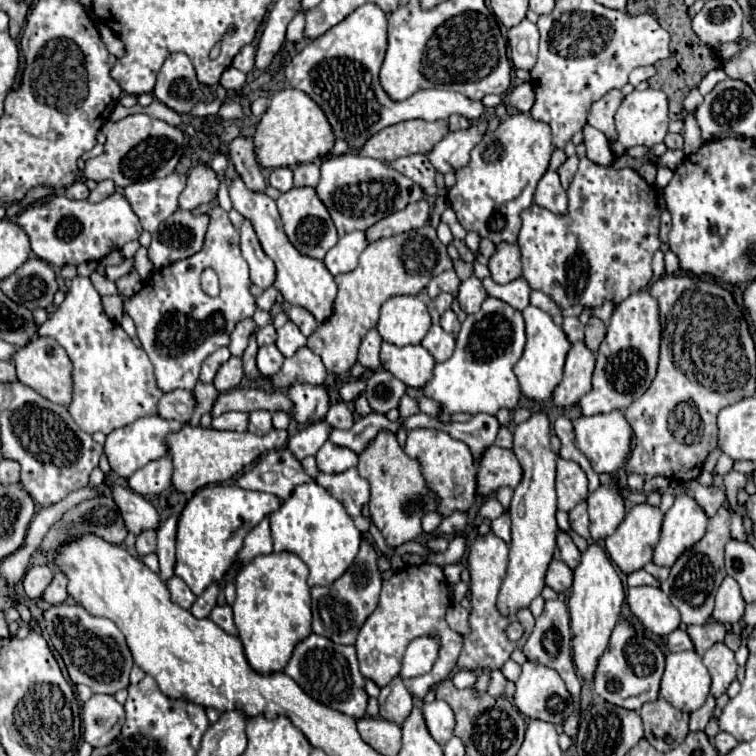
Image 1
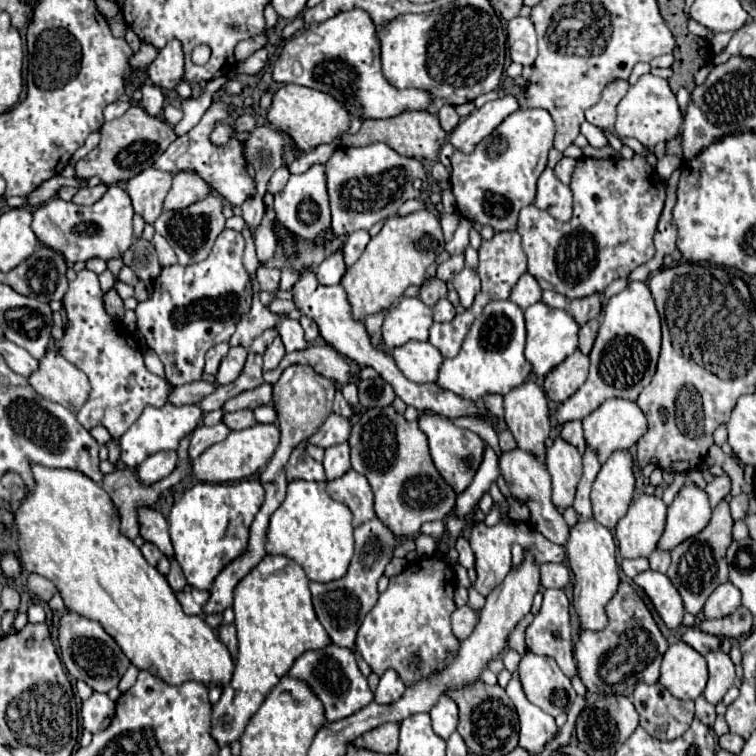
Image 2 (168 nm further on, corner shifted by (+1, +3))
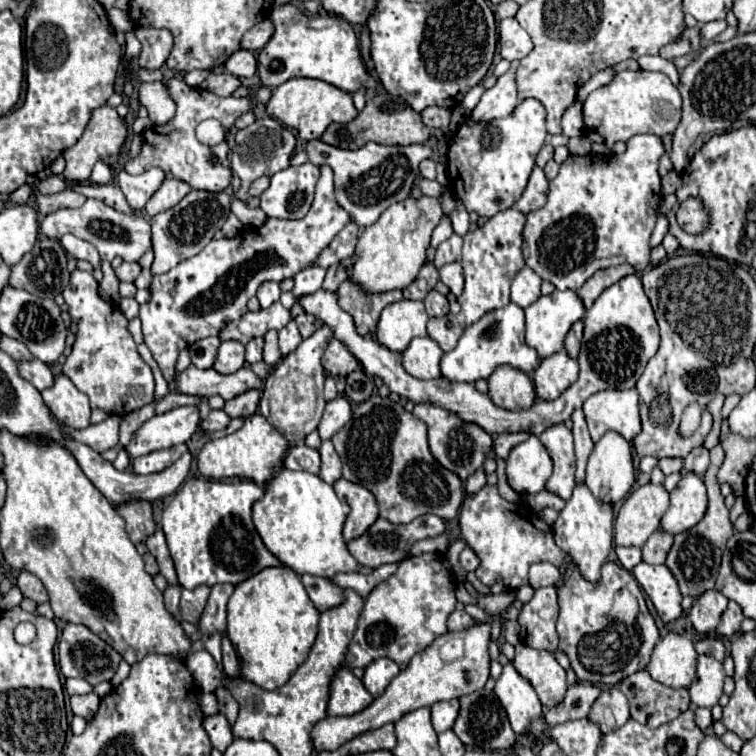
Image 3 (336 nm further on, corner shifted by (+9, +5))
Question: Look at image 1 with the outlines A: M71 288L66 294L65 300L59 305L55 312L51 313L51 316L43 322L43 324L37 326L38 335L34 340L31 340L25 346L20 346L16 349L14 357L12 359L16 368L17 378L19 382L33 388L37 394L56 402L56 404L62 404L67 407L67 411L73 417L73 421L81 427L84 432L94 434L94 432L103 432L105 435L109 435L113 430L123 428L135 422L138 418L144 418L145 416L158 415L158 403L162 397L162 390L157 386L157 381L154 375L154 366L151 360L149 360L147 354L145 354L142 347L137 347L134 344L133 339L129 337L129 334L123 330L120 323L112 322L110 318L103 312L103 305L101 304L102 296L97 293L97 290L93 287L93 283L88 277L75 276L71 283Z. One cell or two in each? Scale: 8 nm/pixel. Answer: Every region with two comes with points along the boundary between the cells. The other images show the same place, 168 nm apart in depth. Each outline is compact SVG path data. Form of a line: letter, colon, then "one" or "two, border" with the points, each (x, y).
A: two, border (37, 336), (47, 334), (52, 337), (70, 360), (72, 366), (71, 399), (66, 406)

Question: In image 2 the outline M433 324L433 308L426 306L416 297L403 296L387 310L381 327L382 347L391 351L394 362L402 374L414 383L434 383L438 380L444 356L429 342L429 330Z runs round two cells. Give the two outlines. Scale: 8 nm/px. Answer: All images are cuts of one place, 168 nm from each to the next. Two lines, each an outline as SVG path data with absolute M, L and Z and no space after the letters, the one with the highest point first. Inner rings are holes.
M403 296L387 310L381 327L382 347L391 351L410 341L429 341L433 308L416 297Z
M410 341L391 349L394 362L402 374L414 383L434 383L438 380L444 356L429 341Z

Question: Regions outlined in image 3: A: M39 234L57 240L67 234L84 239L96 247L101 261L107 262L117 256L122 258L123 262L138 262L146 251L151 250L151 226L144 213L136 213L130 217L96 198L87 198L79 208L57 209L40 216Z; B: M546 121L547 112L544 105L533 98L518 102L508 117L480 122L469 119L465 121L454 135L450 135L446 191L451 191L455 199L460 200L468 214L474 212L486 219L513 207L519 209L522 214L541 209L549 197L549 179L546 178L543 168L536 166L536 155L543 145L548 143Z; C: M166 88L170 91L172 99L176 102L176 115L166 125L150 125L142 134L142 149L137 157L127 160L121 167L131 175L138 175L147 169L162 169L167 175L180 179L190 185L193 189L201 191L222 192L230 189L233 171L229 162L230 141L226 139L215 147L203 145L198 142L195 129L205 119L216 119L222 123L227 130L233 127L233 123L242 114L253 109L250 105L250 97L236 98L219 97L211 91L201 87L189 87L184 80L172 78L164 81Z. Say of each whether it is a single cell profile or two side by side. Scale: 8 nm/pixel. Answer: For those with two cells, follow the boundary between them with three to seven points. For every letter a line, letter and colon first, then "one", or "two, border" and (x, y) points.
A: one
B: two, border (535, 165), (531, 170), (525, 188), (515, 201), (514, 206)
C: one

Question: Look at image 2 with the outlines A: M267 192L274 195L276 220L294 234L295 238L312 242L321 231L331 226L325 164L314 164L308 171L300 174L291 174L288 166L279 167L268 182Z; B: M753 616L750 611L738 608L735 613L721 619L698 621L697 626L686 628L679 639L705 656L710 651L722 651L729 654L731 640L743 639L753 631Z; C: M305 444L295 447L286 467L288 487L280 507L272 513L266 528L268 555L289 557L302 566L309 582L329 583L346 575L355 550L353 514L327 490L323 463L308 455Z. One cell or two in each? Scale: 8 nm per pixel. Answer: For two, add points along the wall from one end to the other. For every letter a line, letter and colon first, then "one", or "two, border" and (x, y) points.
A: two, border (290, 173), (285, 184), (274, 195)
B: two, border (697, 625), (707, 633), (725, 636), (730, 640)
C: two, border (326, 481), (295, 478), (288, 482)

